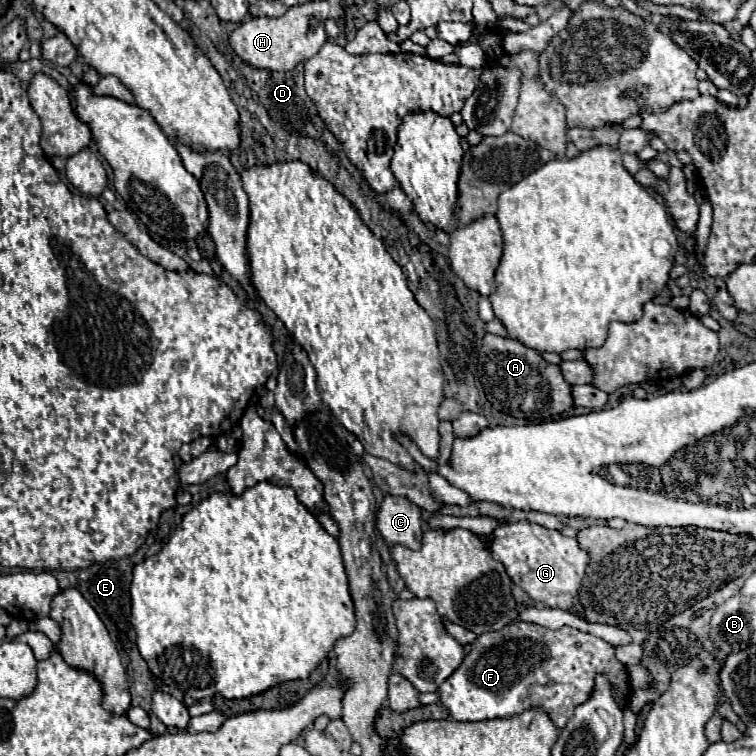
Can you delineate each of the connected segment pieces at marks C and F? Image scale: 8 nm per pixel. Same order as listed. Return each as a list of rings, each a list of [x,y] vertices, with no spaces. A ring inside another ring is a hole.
[[[385,495],[377,511],[377,531],[387,545],[403,545],[415,551],[421,547],[423,535],[421,507],[405,497]]]
[[[509,623],[501,631],[483,633],[473,641],[471,651],[465,655],[459,669],[439,687],[439,695],[443,705],[451,713],[451,719],[455,721],[485,721],[497,717],[513,717],[527,709],[539,707],[551,717],[555,727],[561,731],[573,715],[575,707],[591,697],[597,675],[605,675],[611,681],[613,697],[617,699],[619,707],[625,709],[627,695],[631,693],[631,683],[627,667],[615,657],[613,645],[591,633],[583,633],[567,625],[553,631],[535,623]]]

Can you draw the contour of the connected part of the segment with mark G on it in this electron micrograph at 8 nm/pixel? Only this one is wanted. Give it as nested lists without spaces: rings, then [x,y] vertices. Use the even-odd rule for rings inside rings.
[[[517,521],[495,529],[489,546],[492,557],[503,563],[513,583],[523,587],[531,599],[545,607],[573,611],[573,597],[581,587],[581,579],[589,563],[589,555],[581,551],[577,539],[529,521]]]

